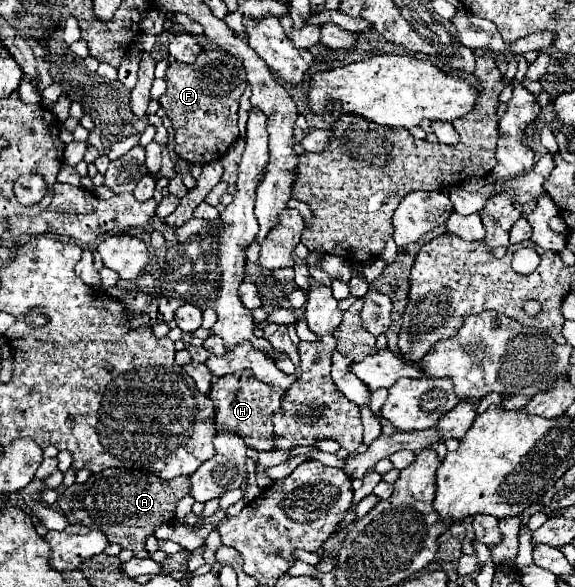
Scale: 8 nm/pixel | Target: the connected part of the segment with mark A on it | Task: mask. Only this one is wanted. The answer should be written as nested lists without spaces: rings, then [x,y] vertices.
[[[106,468],[98,474],[90,474],[84,484],[72,484],[58,498],[58,508],[68,516],[70,524],[84,524],[88,528],[102,530],[108,542],[120,544],[124,550],[138,554],[146,538],[156,532],[158,526],[174,522],[176,502],[190,490],[190,478],[162,480],[148,470]]]

